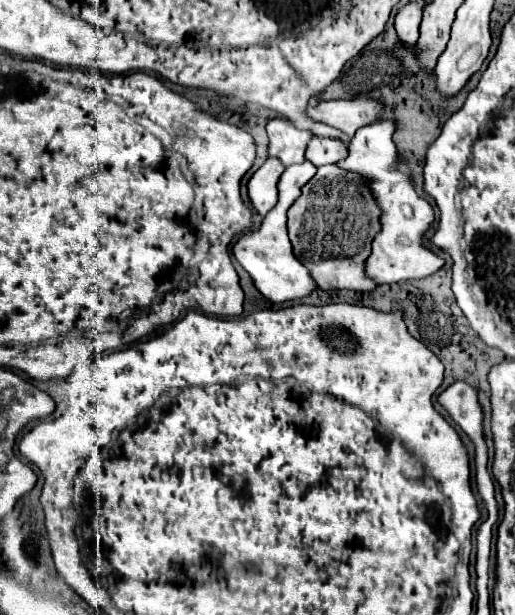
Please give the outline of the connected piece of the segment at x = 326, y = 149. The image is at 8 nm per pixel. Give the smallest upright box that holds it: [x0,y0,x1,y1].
[305,138,347,168]

